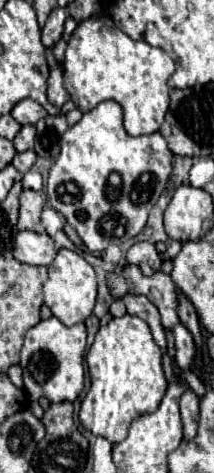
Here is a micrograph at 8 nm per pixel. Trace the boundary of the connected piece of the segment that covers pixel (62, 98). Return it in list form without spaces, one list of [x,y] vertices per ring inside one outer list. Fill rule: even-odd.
[[[56,63],[50,69],[50,79],[48,79],[48,101],[56,107],[62,107],[68,101],[68,91],[64,87],[64,69],[62,63]]]

